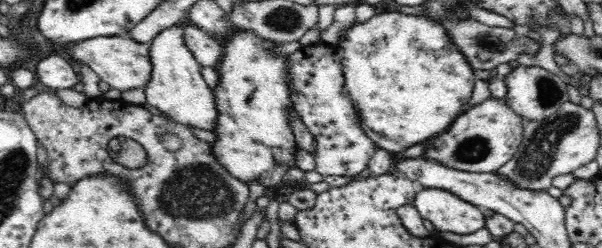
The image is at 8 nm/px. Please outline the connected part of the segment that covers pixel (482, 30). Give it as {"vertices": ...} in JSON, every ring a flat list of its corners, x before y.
{"vertices":[[471,16,468,19,440,20,440,22,444,25,448,37,452,38,452,42,460,48,462,55,466,57,473,69,492,70,499,64,516,60,524,52,535,54,536,56,542,47,541,43,536,43,529,37,524,37,523,31,526,30,524,28,514,27,514,29,510,29,486,26,486,24,481,24,478,20,472,19]]}

